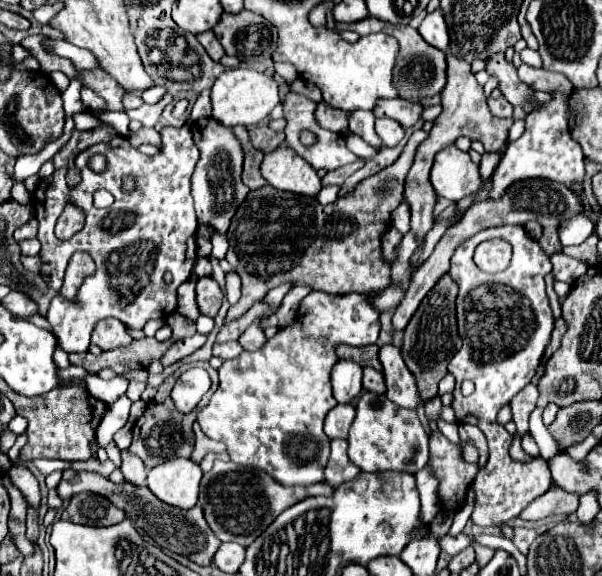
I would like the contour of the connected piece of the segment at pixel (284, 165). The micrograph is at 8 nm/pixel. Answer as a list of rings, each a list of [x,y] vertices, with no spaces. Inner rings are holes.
[[[280,146],[274,152],[266,154],[260,170],[264,180],[276,190],[316,196],[322,188],[316,170],[286,146]]]

